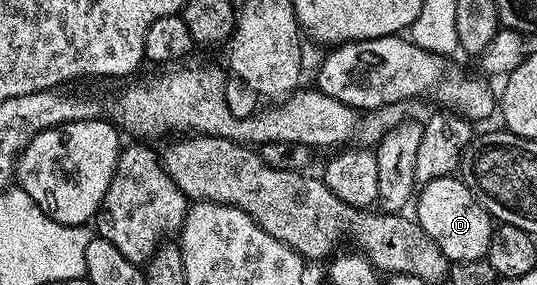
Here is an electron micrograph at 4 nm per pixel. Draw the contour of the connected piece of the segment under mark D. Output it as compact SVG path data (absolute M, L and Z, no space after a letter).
M450 175L424 182L416 194L416 205L417 224L423 227L423 231L427 231L427 235L431 235L431 239L435 239L439 251L443 251L443 255L449 258L450 262L470 261L485 256L495 222L479 203L479 199L471 195L460 176Z

